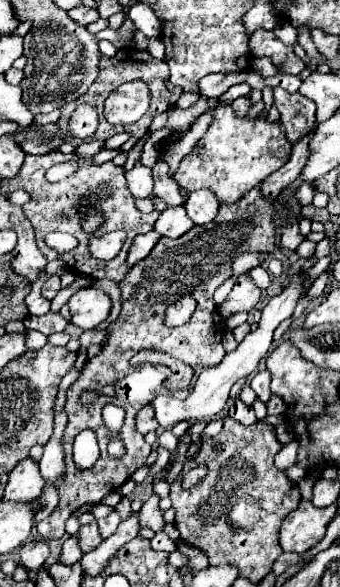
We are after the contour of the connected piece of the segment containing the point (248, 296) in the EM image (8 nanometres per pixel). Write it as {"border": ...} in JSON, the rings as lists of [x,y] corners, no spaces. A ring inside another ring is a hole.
{"border":[[[248,274],[238,276],[232,292],[226,296],[222,304],[222,314],[230,316],[236,312],[250,312],[260,302],[260,288],[254,284],[254,280]]]}

